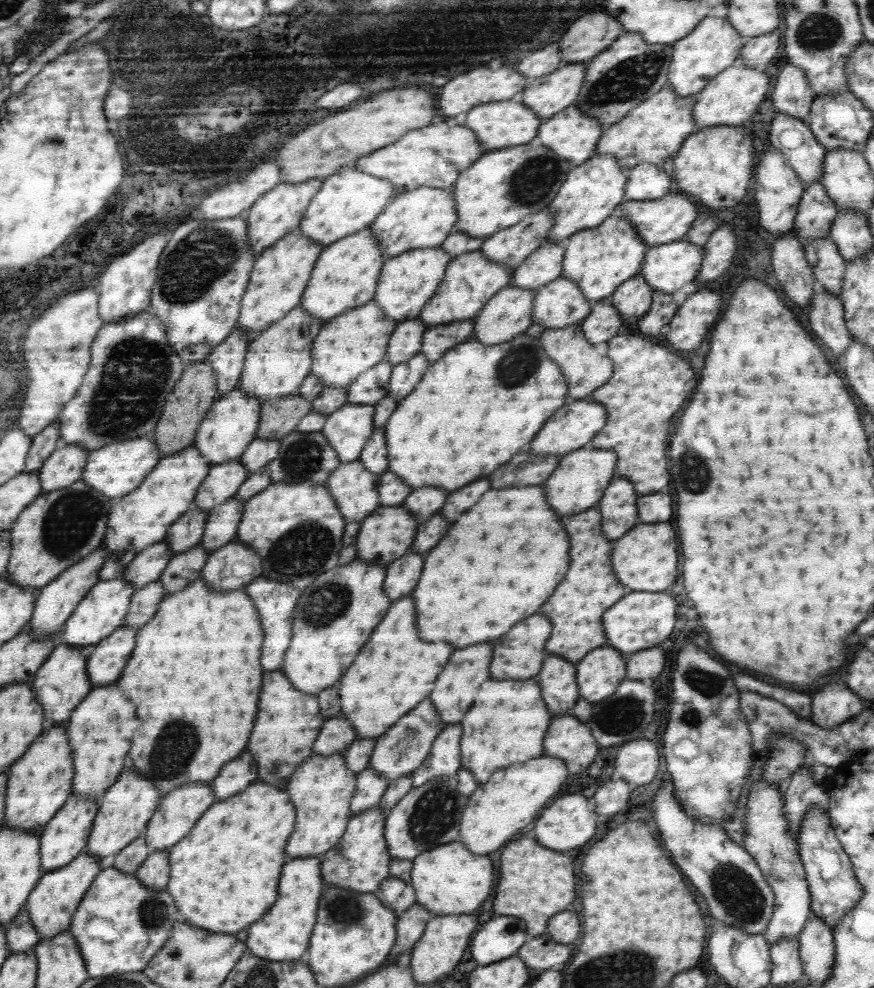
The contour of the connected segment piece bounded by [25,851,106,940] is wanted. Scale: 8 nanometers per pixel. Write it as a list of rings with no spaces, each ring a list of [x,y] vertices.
[[[83,851],[71,860],[70,864],[58,870],[43,873],[38,884],[35,884],[34,890],[30,892],[25,906],[30,922],[36,928],[40,940],[53,939],[58,933],[69,930],[72,916],[82,901],[82,897],[105,865],[106,862],[96,860],[94,856],[90,856],[90,852]]]

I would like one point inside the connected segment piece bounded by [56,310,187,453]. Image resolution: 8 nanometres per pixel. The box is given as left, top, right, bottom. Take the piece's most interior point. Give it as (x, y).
(134, 369)

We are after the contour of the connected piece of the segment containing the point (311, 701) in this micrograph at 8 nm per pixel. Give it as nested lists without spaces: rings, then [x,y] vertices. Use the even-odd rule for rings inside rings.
[[[283,671],[266,672],[262,676],[258,708],[260,710],[254,734],[250,734],[248,750],[258,764],[258,780],[285,790],[292,773],[313,754],[316,737],[319,736],[324,722],[318,698],[314,694],[302,694],[298,688],[294,688],[294,684],[290,684]]]

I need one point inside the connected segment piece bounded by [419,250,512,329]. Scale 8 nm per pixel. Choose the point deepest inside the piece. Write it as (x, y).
(472, 279)

